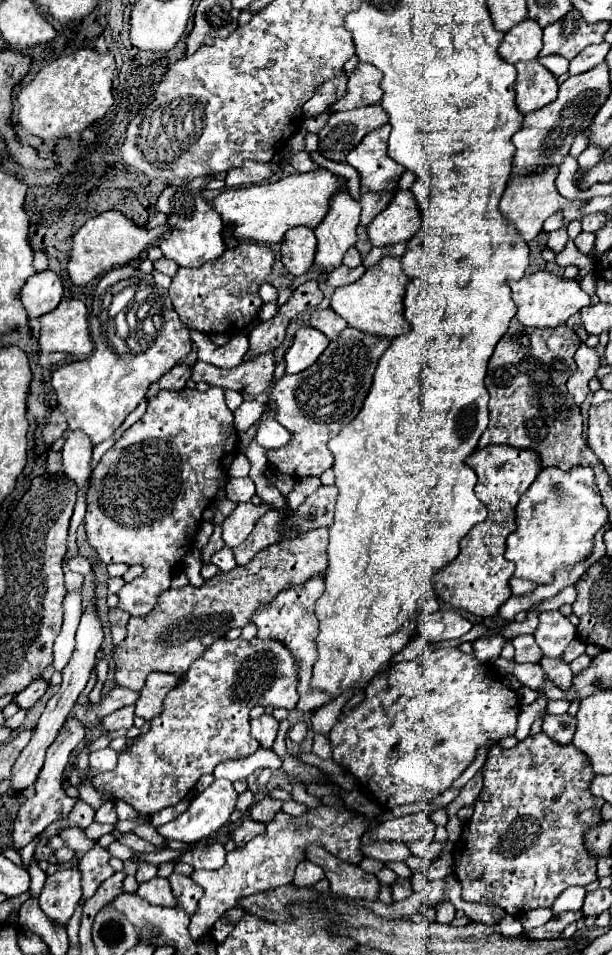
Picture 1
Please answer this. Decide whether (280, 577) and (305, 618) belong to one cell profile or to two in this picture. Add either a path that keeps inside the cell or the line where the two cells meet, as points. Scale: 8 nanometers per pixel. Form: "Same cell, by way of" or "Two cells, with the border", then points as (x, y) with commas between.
Two cells, with the border (251, 622), (253, 614), (264, 608), (264, 605), (267, 605), (271, 600), (274, 600), (279, 592), (303, 585), (311, 580), (312, 577), (324, 577)

